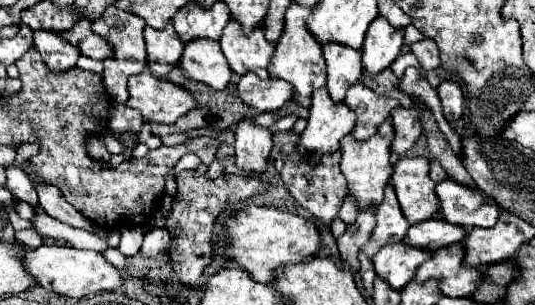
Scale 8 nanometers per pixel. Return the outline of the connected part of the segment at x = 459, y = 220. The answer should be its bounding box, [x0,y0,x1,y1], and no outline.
[434,180,500,228]

